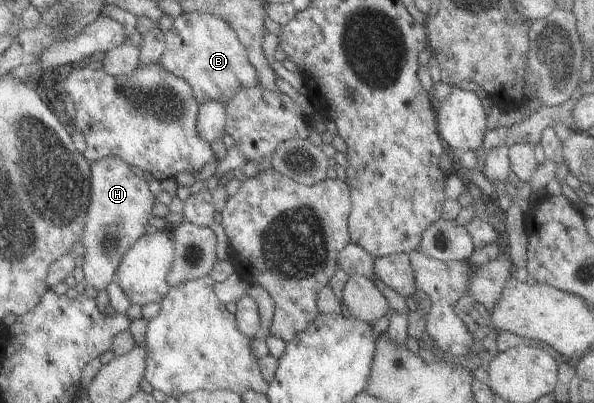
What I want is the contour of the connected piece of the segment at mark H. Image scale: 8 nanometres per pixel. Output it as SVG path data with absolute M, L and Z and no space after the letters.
M107 156L91 163L89 179L90 198L78 241L84 247L82 284L100 291L114 279L115 270L127 248L145 233L144 227L156 200L148 190L147 179L139 179L129 171L125 162L116 157Z

